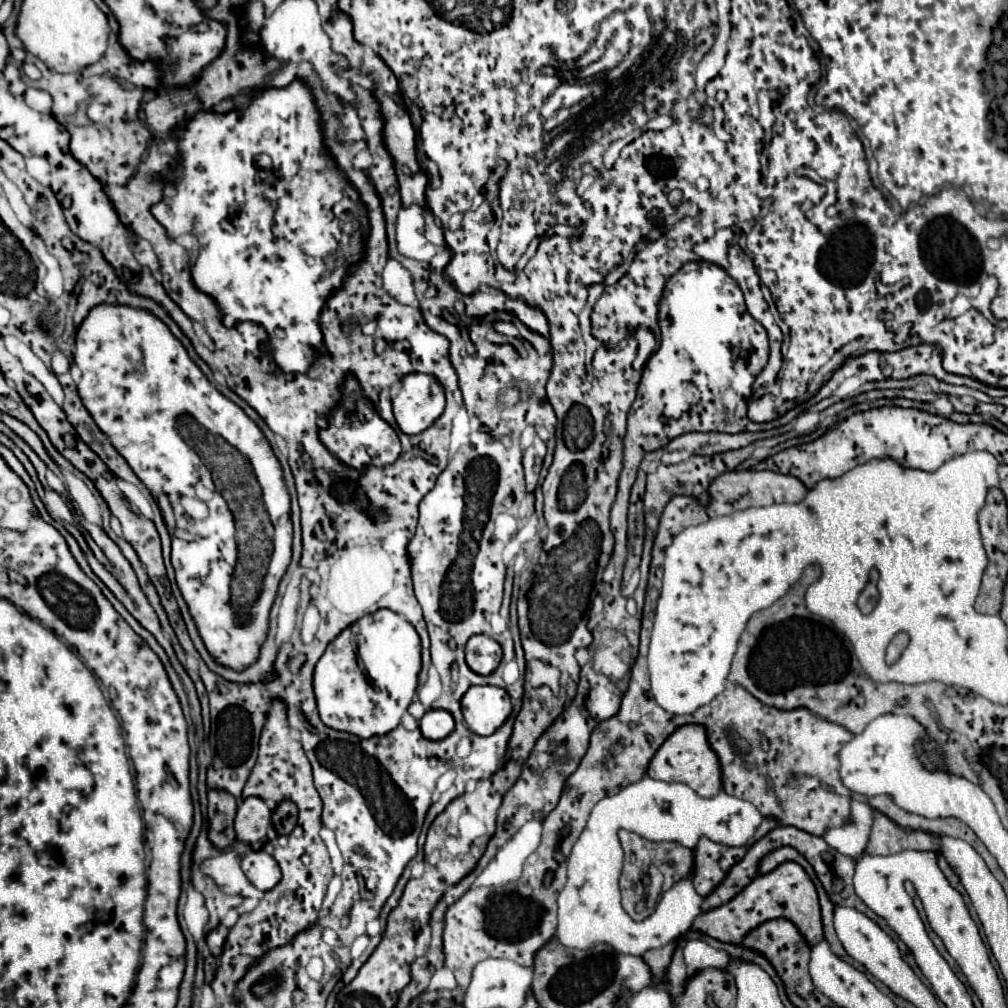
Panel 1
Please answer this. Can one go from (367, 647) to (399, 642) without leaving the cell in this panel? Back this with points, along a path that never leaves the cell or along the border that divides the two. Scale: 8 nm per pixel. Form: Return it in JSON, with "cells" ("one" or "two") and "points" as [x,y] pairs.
{"cells":"one","points":[[383,645]]}

